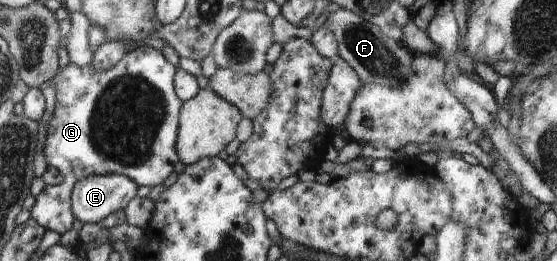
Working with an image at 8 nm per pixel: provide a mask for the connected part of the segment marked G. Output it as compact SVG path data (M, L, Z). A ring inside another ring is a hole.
M149 45L134 48L124 54L111 70L101 72L92 65L79 68L69 63L52 79L56 88L56 110L46 131L46 147L43 155L49 166L55 166L63 174L63 182L57 186L45 186L35 197L31 218L37 220L45 230L62 235L72 229L75 217L71 206L72 188L85 177L105 174L121 174L134 180L140 187L163 184L177 164L175 138L181 102L175 94L175 65L169 63L162 52Z

